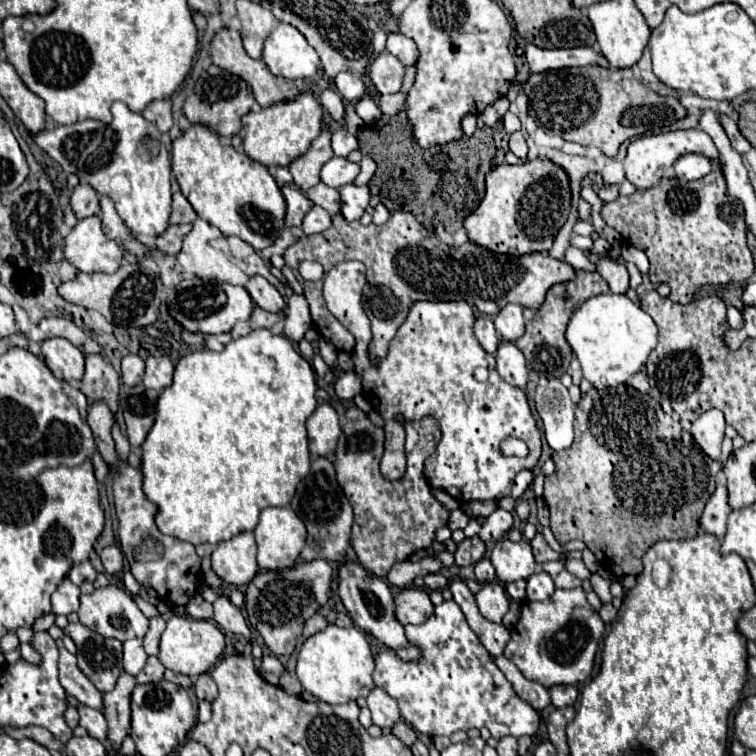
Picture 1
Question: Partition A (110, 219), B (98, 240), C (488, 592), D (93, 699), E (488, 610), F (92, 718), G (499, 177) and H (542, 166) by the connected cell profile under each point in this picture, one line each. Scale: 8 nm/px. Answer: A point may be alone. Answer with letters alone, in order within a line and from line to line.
A
B
C E
D
F
G H

